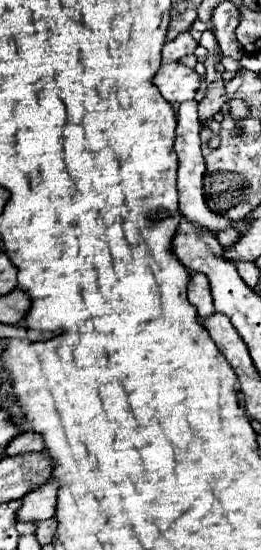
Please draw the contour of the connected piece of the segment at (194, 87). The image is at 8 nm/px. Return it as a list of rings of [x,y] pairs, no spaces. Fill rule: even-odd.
[[[171,62],[161,64],[159,72],[153,78],[153,84],[159,88],[161,96],[167,102],[181,104],[195,98],[201,78],[193,68],[187,68],[181,62]]]

